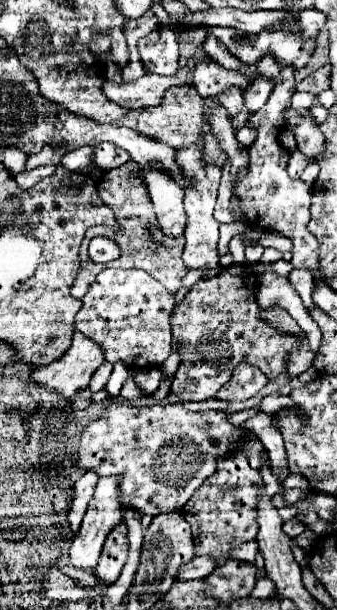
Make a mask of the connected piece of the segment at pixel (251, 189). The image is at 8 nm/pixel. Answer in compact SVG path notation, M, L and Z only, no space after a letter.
M206 35L202 43L202 51L206 57L212 61L218 61L226 69L240 69L242 73L248 73L252 77L258 77L262 73L270 81L274 81L274 91L266 105L248 117L248 125L254 125L258 129L258 137L254 145L248 147L250 155L250 169L248 175L238 183L234 189L234 195L240 199L240 209L250 227L262 229L262 231L276 231L282 233L292 241L292 265L294 267L304 267L314 271L314 265L318 265L318 243L316 237L308 231L308 221L310 221L310 197L312 197L312 185L306 185L300 179L292 179L286 173L290 153L280 145L278 133L282 131L282 113L290 107L290 99L294 93L294 71L282 69L272 57L266 57L260 61L260 65L244 65L238 61L224 43L220 43L214 35Z

